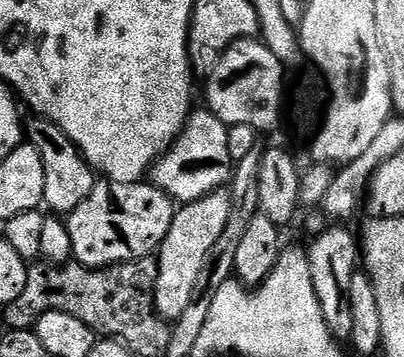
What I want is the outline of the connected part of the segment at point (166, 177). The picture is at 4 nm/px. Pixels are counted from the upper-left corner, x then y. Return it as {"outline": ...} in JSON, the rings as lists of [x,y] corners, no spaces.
{"outline":[[[210,110],[203,111],[193,111],[186,122],[186,126],[180,132],[180,136],[177,137],[175,144],[171,145],[168,151],[150,169],[151,183],[158,188],[165,189],[173,201],[176,202],[201,200],[203,196],[221,191],[232,179],[234,163],[230,156],[229,143],[227,141],[229,125],[222,123]]]}

